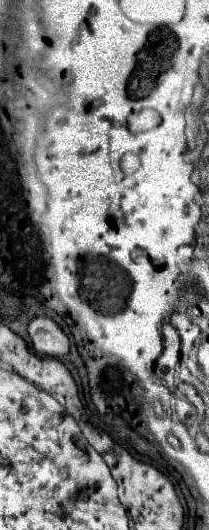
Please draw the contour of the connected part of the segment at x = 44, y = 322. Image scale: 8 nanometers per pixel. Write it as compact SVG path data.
M34 317L28 323L28 345L36 355L42 357L64 357L68 355L68 337L50 317Z

